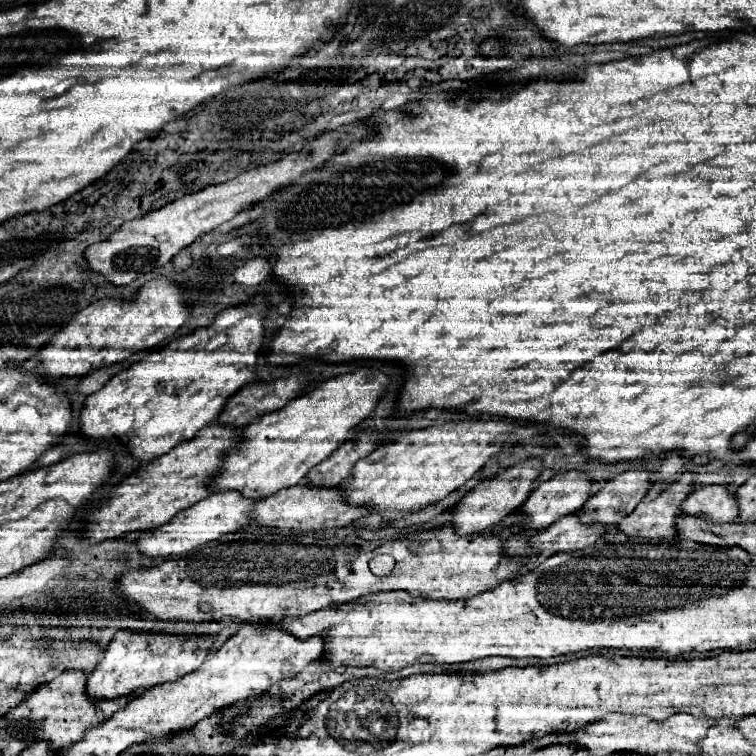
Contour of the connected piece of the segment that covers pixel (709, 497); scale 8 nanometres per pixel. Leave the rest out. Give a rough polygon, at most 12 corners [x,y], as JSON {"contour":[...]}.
{"contour":[[721,485],[699,487],[681,515],[735,523],[737,501]]}

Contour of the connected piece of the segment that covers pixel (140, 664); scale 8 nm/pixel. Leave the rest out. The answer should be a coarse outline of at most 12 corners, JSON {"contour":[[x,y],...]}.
{"contour":[[117,631],[87,679],[95,701],[201,667],[213,637]]}

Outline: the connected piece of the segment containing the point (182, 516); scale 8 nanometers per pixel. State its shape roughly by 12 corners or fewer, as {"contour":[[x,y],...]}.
{"contour":[[213,493],[141,533],[147,557],[171,557],[247,527],[255,501]]}

